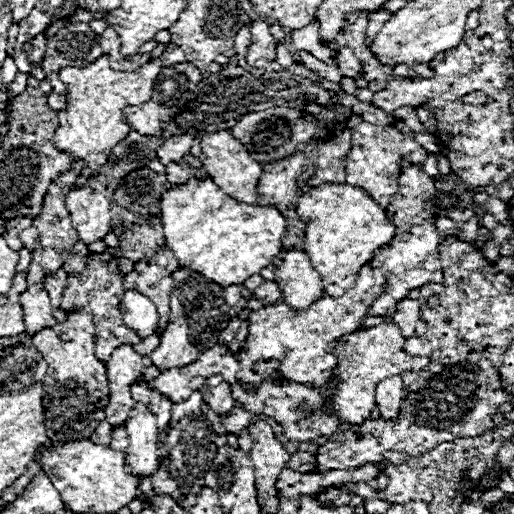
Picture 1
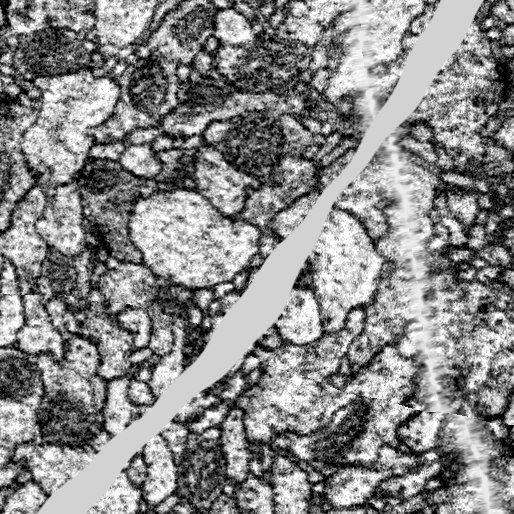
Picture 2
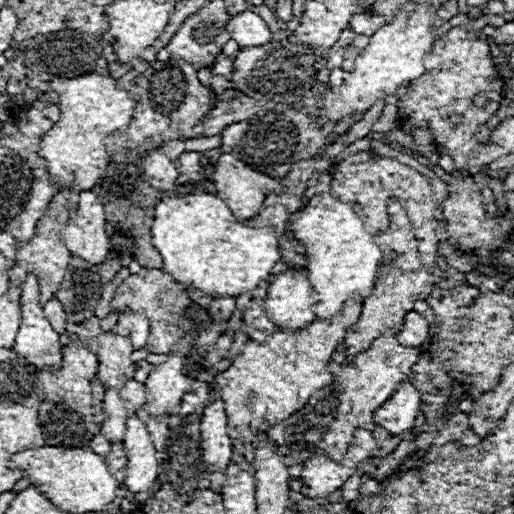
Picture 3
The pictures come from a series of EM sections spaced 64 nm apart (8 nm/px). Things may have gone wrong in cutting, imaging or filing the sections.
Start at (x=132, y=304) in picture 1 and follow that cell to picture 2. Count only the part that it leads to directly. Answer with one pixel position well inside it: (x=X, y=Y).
(x=135, y=321)

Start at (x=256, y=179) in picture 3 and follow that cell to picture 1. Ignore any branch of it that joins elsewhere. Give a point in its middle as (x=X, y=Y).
(x=229, y=163)

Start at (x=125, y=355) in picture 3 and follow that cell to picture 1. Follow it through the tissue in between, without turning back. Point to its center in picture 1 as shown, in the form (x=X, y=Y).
(x=98, y=292)

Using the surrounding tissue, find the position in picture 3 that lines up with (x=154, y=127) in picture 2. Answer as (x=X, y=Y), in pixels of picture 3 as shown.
(x=174, y=130)

